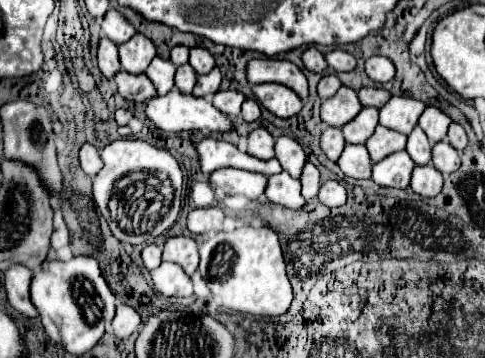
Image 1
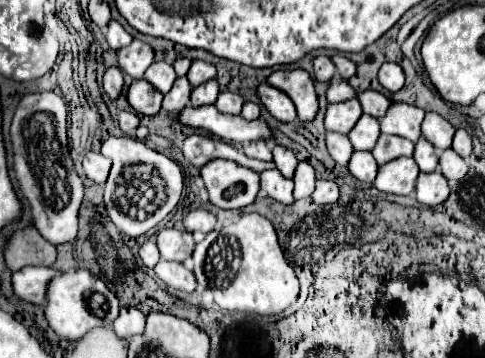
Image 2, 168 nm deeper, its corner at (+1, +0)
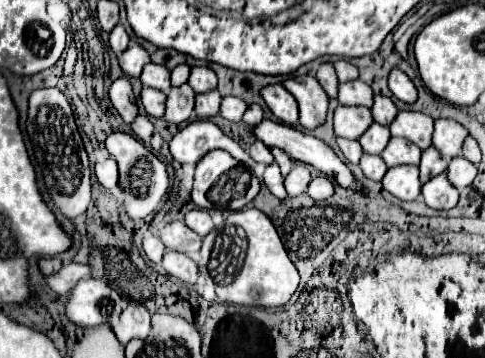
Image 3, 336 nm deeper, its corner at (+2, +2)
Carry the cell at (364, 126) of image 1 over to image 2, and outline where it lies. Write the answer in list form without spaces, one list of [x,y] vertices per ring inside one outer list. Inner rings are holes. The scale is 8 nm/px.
[[[362,115],[360,121],[348,133],[348,139],[350,139],[350,143],[352,143],[354,149],[358,149],[358,151],[370,151],[376,145],[378,135],[380,135],[378,119],[372,117],[372,115]]]

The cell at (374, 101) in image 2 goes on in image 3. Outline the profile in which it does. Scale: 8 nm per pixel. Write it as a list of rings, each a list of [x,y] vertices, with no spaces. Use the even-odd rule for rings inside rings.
[[[375,95],[375,105],[373,105],[371,113],[373,113],[373,117],[375,117],[375,121],[377,121],[379,125],[389,125],[399,111],[397,111],[395,103],[393,103],[389,97]]]

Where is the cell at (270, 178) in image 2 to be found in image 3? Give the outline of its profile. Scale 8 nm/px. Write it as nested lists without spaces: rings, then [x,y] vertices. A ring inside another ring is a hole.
[[[271,163],[271,165],[265,169],[265,173],[263,173],[263,181],[265,181],[267,189],[269,189],[275,197],[279,197],[279,199],[285,199],[285,197],[287,197],[285,185],[283,185],[283,175],[281,175],[281,171],[279,171],[279,165]]]

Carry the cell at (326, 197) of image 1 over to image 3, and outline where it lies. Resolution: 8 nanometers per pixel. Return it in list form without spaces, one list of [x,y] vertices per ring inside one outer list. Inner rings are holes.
[[[315,177],[311,183],[309,183],[309,189],[307,193],[315,199],[315,201],[325,201],[333,195],[333,183],[327,179],[327,177]]]

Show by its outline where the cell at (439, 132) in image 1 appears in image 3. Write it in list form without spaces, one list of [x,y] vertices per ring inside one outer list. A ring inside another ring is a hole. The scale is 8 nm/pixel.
[[[437,119],[433,133],[433,147],[437,147],[443,153],[443,157],[453,159],[461,153],[467,135],[469,131],[461,123],[453,119]]]

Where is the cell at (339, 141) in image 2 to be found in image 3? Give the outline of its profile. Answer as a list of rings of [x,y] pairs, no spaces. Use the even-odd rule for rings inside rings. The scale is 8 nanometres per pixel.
[[[337,139],[337,145],[339,145],[339,149],[343,151],[343,155],[347,157],[347,161],[351,161],[353,165],[357,165],[359,163],[359,159],[361,159],[361,155],[363,155],[363,147],[361,147],[361,143],[359,141],[351,141],[351,139]]]

